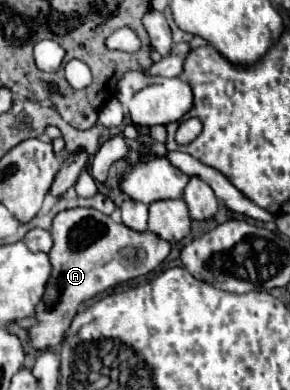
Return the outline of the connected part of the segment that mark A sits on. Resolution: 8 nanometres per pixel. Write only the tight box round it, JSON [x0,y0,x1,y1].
[28,207,172,351]

